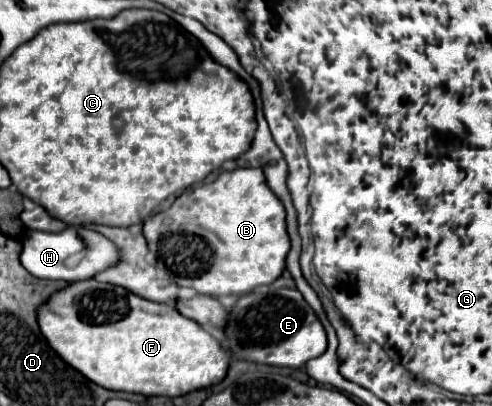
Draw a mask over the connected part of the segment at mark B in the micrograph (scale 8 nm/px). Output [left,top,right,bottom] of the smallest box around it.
[143,169,291,295]

